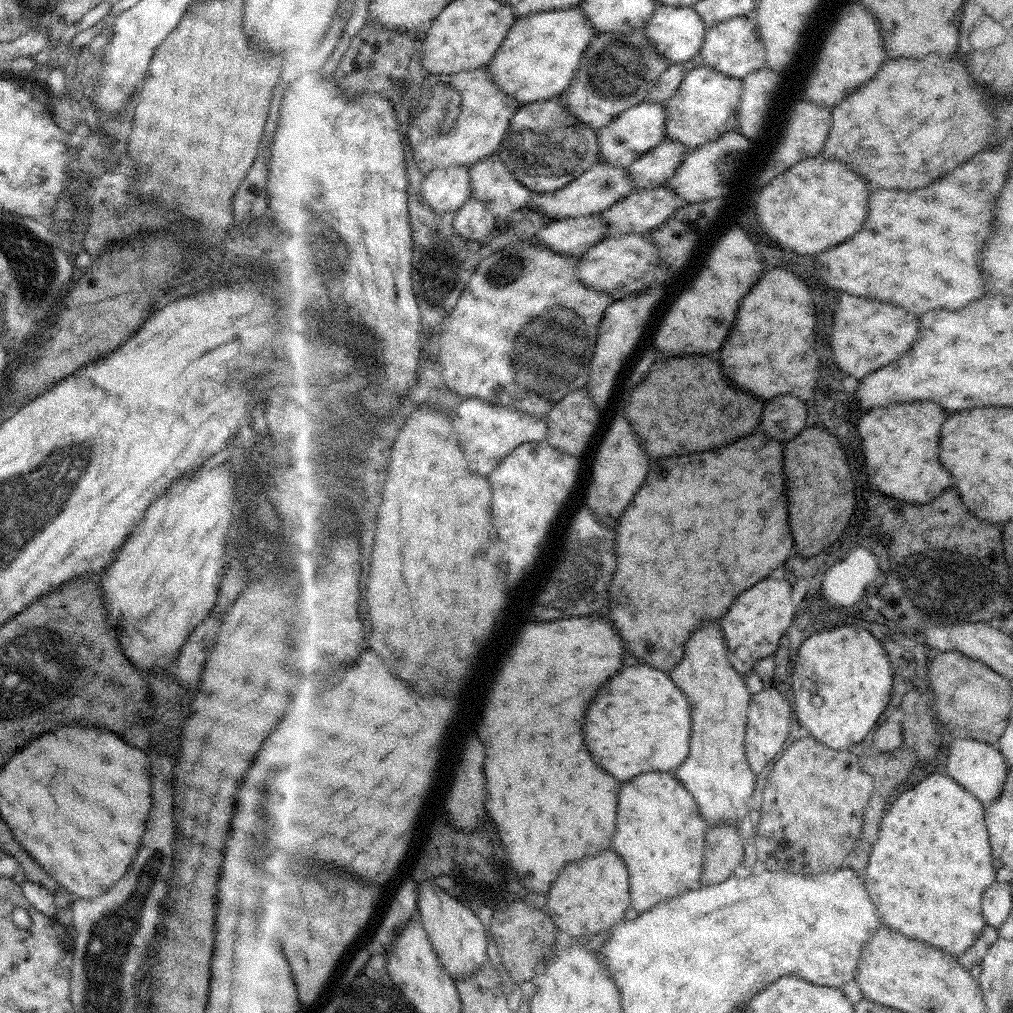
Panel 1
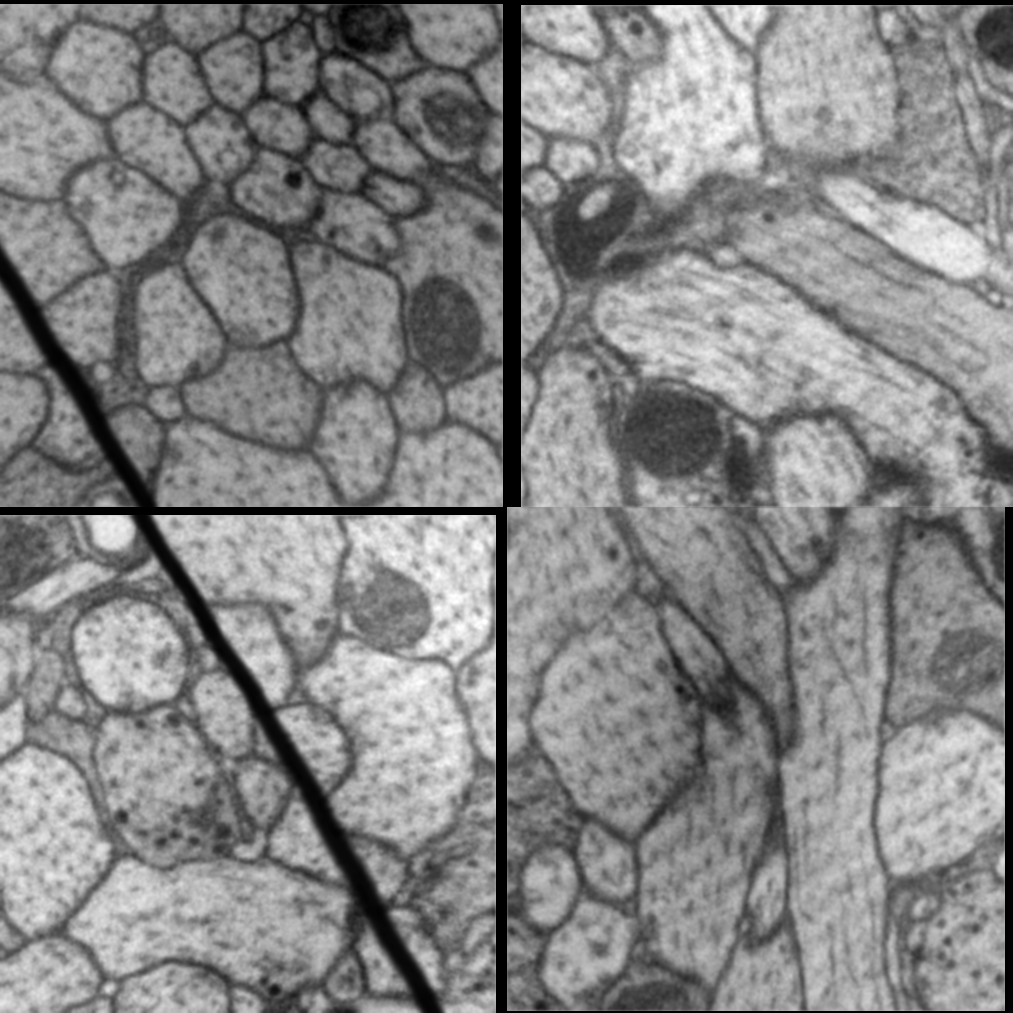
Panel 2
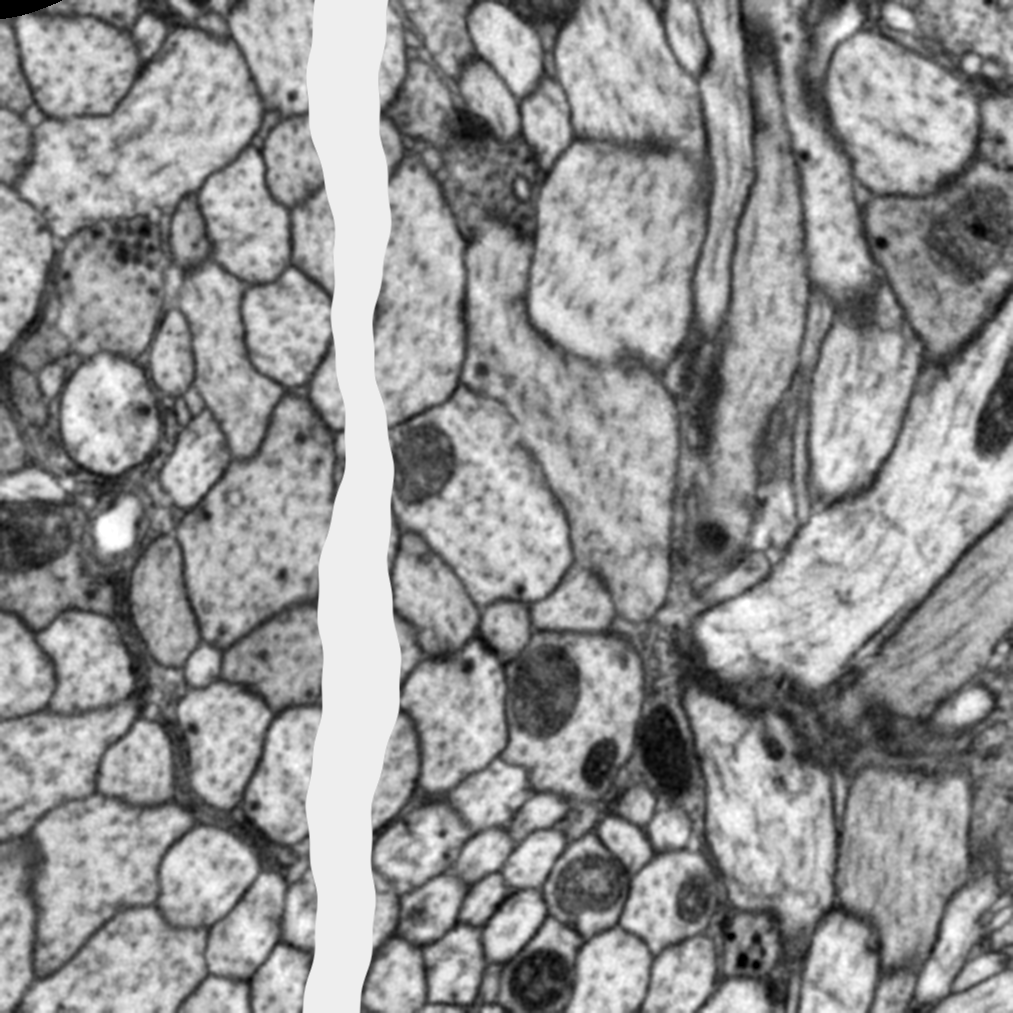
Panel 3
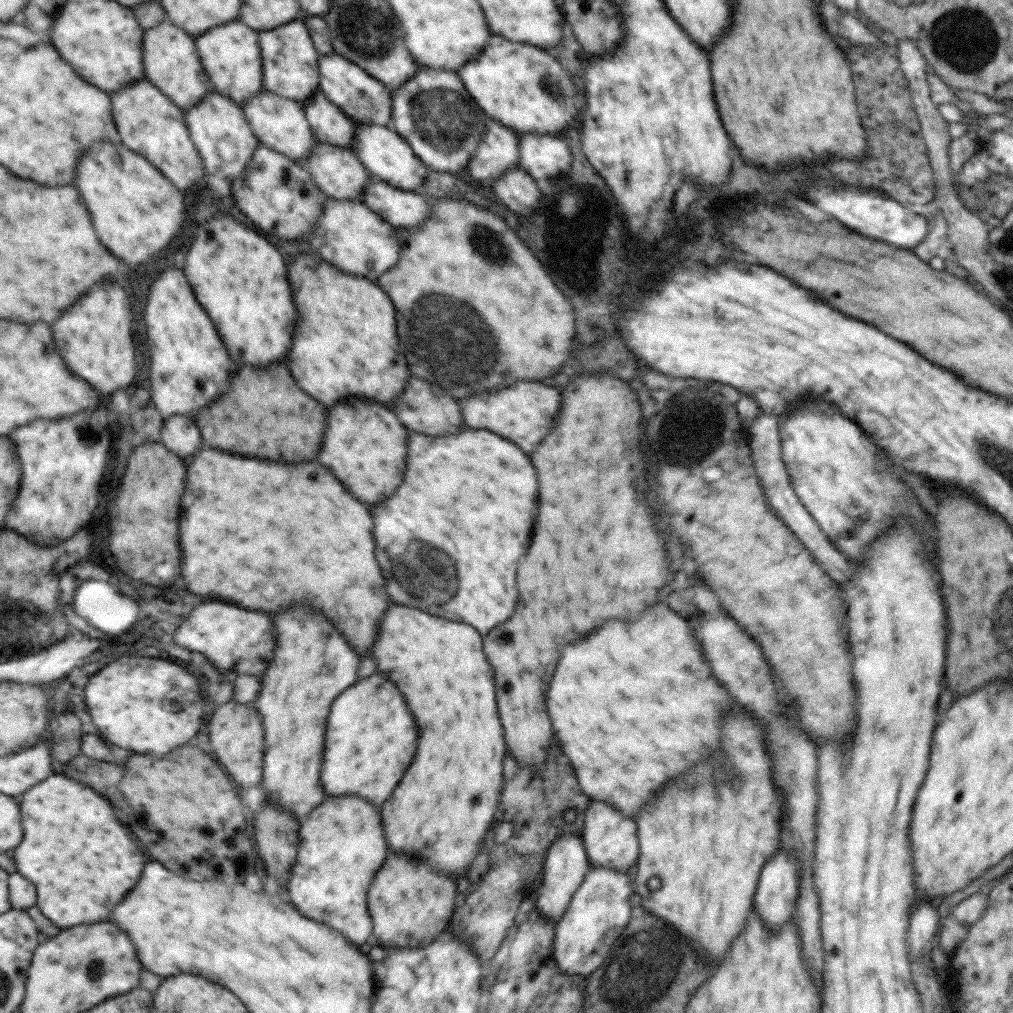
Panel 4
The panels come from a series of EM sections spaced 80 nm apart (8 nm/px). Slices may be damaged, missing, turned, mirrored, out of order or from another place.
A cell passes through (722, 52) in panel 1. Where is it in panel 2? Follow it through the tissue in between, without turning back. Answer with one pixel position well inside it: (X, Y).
(272, 8)

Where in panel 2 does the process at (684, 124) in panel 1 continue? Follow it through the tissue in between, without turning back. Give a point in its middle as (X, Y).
(292, 65)

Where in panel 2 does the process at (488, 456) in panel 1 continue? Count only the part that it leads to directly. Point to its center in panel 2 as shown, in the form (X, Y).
(490, 401)

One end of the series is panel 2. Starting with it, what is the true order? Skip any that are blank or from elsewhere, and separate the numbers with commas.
2, 4, 3, 1

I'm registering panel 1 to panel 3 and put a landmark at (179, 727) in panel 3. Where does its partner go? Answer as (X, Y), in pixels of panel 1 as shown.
(828, 357)

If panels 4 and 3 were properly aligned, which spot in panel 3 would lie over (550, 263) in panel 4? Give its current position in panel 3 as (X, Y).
(638, 745)

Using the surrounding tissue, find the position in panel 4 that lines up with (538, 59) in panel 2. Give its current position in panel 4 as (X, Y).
(497, 45)

